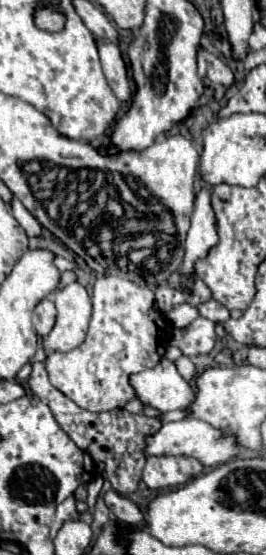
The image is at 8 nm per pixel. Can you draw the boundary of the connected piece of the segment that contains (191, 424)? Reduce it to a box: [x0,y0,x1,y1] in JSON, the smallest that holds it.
[144,420,240,468]

